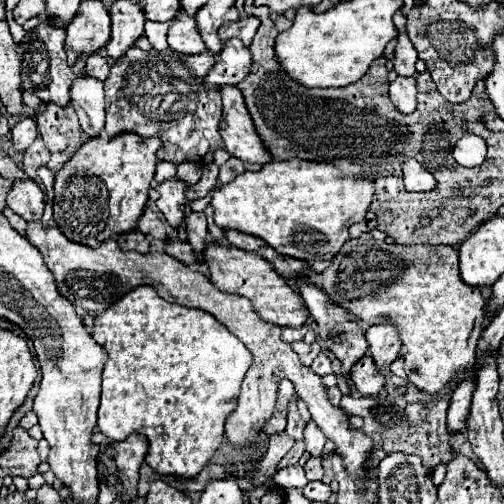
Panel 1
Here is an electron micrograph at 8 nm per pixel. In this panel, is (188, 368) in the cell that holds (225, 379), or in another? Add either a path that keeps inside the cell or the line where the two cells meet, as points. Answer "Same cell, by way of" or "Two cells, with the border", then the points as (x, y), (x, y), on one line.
Same cell, by way of (207, 369)

